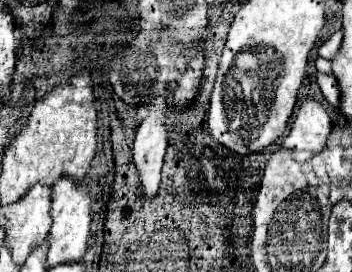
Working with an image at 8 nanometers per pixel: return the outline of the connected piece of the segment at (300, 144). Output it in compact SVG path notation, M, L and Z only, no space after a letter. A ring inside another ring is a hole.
M306 99L282 145L294 153L296 161L308 161L326 147L330 131L332 121L324 107L314 99Z

